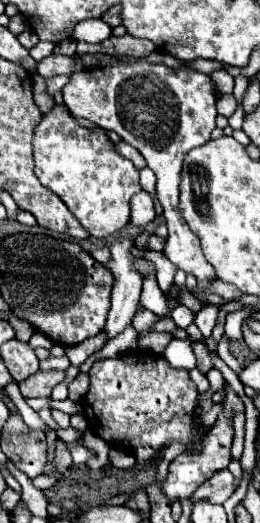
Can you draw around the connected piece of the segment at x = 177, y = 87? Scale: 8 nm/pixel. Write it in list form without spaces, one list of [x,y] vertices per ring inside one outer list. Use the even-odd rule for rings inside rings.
[[[139,60],[137,64],[111,64],[111,66],[103,66],[103,68],[91,68],[91,70],[81,70],[81,72],[71,75],[69,84],[63,88],[63,102],[69,108],[71,114],[87,118],[91,122],[95,122],[99,128],[103,130],[113,130],[117,132],[127,144],[131,144],[133,148],[137,148],[147,166],[157,174],[157,200],[163,206],[163,216],[169,228],[169,236],[167,236],[167,246],[165,246],[165,256],[177,264],[183,272],[191,272],[197,276],[197,280],[209,280],[213,278],[215,270],[213,266],[209,266],[209,262],[205,262],[205,256],[201,252],[201,246],[197,242],[197,236],[189,230],[187,222],[181,218],[181,210],[177,206],[179,202],[179,184],[181,184],[181,168],[183,168],[183,158],[189,150],[209,142],[211,130],[215,128],[215,118],[217,118],[217,110],[215,110],[215,94],[211,90],[211,82],[207,74],[199,74],[187,68],[179,68],[179,70],[171,70],[167,66],[161,64],[149,64],[145,60]],[[97,92],[101,92],[105,96],[105,102],[97,102]]]

